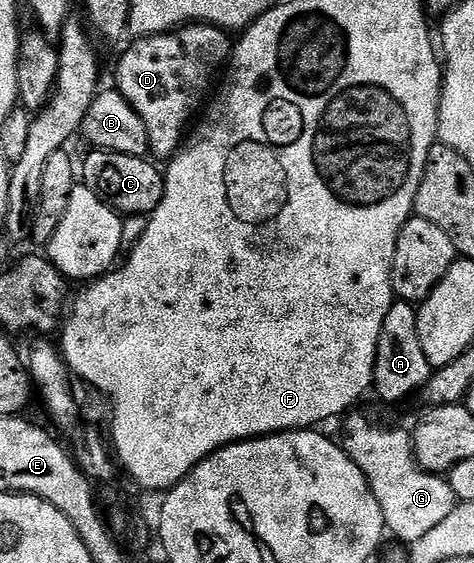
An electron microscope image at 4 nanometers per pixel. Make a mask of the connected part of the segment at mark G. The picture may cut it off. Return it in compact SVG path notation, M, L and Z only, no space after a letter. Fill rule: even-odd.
M360 411L346 414L341 444L343 450L361 467L361 475L369 483L377 503L381 503L381 515L388 534L396 542L412 543L424 538L433 527L439 526L457 504L453 487L449 487L446 476L427 473L415 458L415 443L410 432L403 429L386 429L370 421Z

